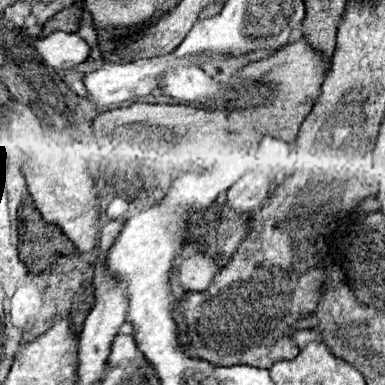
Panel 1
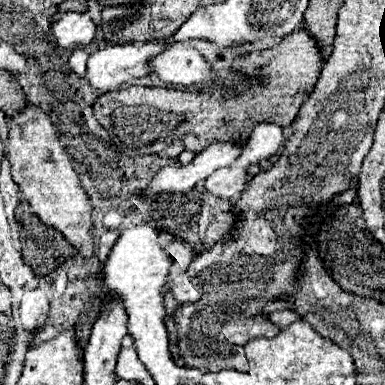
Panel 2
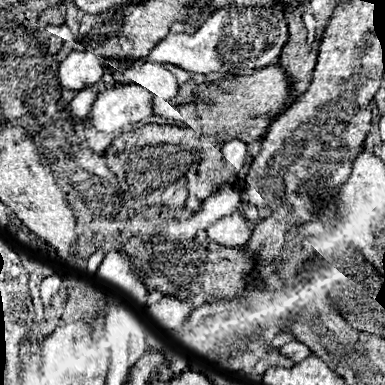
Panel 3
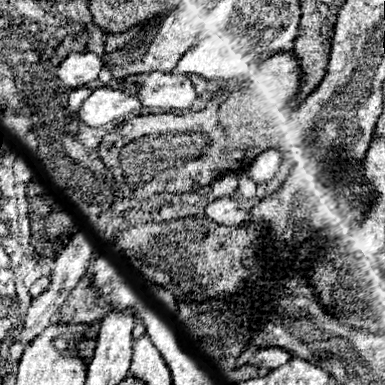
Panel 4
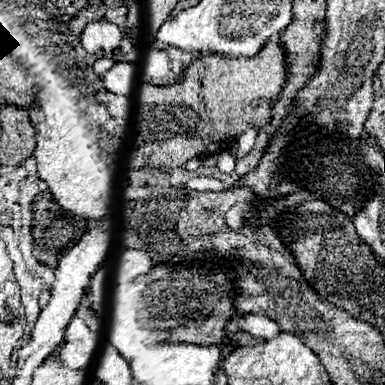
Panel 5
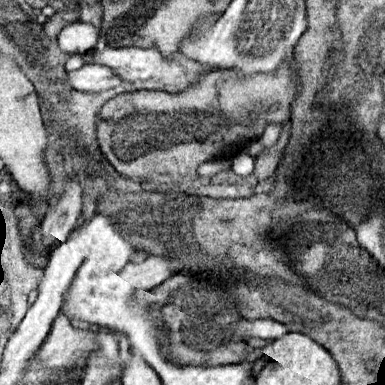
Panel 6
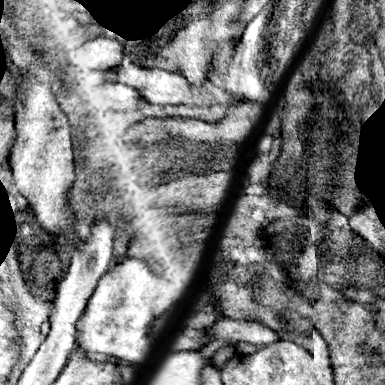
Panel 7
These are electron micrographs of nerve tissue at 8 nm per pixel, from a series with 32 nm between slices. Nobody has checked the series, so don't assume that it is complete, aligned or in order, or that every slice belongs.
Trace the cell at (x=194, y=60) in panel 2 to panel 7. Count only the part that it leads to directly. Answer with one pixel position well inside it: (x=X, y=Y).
(x=155, y=87)

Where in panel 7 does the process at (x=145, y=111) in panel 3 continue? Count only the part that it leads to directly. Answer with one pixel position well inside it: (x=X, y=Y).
(x=110, y=96)

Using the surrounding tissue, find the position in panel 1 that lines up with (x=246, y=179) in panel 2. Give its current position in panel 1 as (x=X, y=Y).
(x=269, y=187)

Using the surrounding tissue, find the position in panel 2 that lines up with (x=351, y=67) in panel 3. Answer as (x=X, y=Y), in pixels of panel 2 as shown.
(x=366, y=39)

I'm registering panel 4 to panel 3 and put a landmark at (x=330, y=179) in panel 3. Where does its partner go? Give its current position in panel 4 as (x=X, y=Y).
(x=346, y=162)

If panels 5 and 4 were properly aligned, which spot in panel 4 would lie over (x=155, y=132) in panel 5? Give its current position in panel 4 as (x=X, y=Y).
(x=171, y=160)

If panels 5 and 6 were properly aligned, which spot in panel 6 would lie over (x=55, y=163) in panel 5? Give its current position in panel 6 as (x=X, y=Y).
(x=6, y=139)

